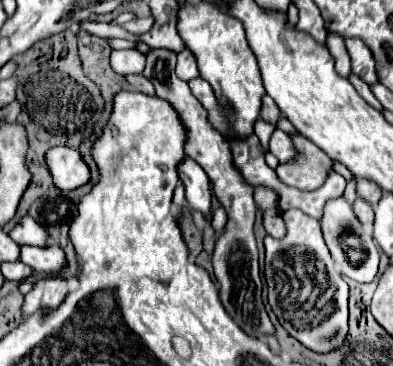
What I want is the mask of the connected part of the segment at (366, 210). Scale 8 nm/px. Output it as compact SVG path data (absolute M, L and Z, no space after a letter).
M360 197L354 201L354 213L360 219L360 223L372 223L374 221L374 209L372 209L372 205L368 205Z

